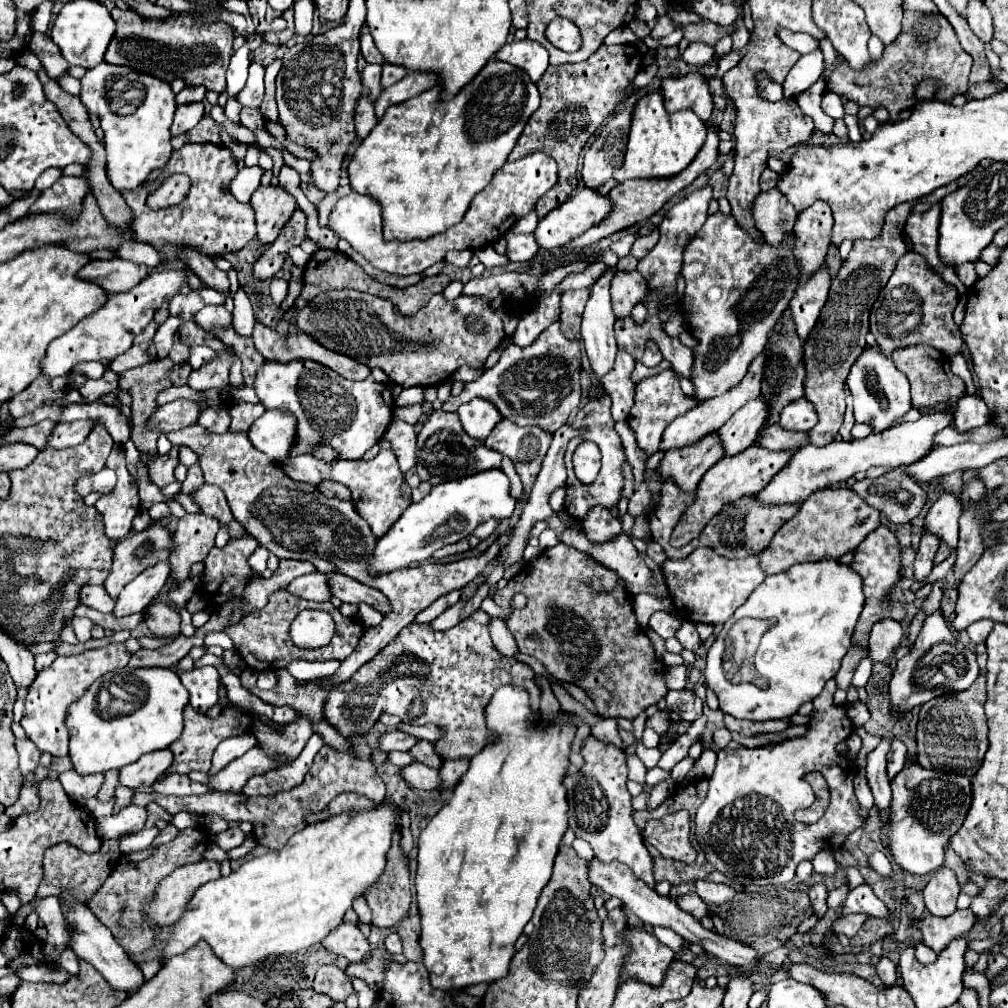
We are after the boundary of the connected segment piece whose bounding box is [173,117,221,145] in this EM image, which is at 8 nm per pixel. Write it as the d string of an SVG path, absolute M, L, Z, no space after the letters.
M203 117L203 119L199 121L199 127L193 127L191 131L187 131L187 133L181 135L181 137L175 137L173 141L177 143L177 139L179 139L179 143L185 143L185 141L189 141L189 143L209 143L209 141L211 141L211 143L221 145L217 123L215 123L211 117Z

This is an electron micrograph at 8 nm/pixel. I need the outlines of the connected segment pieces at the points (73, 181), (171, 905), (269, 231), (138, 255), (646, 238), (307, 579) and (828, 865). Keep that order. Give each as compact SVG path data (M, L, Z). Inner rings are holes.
M61 177L51 189L43 191L39 199L31 205L29 213L51 213L63 211L75 217L81 209L81 199L87 195L89 187L83 177Z
M207 859L175 869L159 883L153 901L147 905L147 919L161 927L173 925L175 919L187 911L187 903L191 901L191 895L195 895L195 889L219 877L221 865Z
M281 185L259 187L251 195L257 221L257 239L261 243L273 243L297 209L297 201Z
M123 243L117 251L115 251L121 259L133 261L133 263L145 263L151 269L157 269L161 265L161 257L157 255L157 251L149 245L141 245L141 243Z
M653 231L653 233L649 233L649 235L643 235L643 237L639 237L635 243L633 243L633 247L631 247L631 255L633 257L645 257L645 253L647 251L651 251L655 245L657 245L657 241L659 241L659 231Z
M317 571L297 577L293 583L289 583L287 591L309 601L331 601L333 597L331 589L327 587L327 575L317 573Z
M821 851L811 863L813 863L815 871L821 873L821 875L825 875L825 877L835 875L835 871L839 869L839 865L837 865L835 859L833 859L833 853L829 853L829 851Z

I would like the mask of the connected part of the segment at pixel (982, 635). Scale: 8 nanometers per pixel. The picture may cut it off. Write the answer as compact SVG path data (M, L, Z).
M982 619L971 624L966 631L974 644L981 644L985 643L993 625L990 619Z

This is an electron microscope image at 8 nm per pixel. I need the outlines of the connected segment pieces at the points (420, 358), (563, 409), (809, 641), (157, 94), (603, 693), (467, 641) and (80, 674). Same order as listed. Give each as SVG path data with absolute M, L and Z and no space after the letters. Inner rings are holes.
M353 289L323 291L323 295L317 295L299 309L297 327L335 353L347 355L371 369L383 369L401 387L445 383L461 365L483 365L489 353L501 343L501 319L489 309L485 297L475 295L459 295L455 301L445 301L443 295L435 295L421 311L405 317L399 315L391 301L375 295ZM467 315L479 315L485 321L485 329L471 333L465 321Z
M557 321L549 325L529 347L509 345L503 349L499 361L491 369L487 369L477 381L465 383L461 395L449 397L449 401L443 403L443 411L457 411L459 405L471 401L473 397L483 397L489 399L505 419L517 425L537 425L549 433L555 433L581 403L579 373L579 343L567 339Z
M823 559L823 561L811 561L811 563L797 563L789 567L787 571L769 575L751 595L749 599L733 613L733 617L725 623L723 631L715 639L715 643L709 649L707 655L707 667L705 667L705 681L707 687L711 687L719 697L719 709L723 713L729 713L737 719L751 719L751 721L763 721L763 719L785 719L799 711L799 707L807 701L813 701L819 691L823 691L825 683L833 679L841 667L841 661L849 649L849 641L853 635L853 629L857 625L857 619L863 611L863 579L857 571L851 569L851 565L839 563L837 559ZM743 617L757 617L757 619L777 619L777 625L771 627L755 653L755 667L761 677L769 681L767 690L762 690L751 683L731 683L723 675L723 639L727 637L727 631L731 625Z
M97 63L95 67L87 69L81 77L81 103L87 107L87 111L97 113L101 119L101 129L105 133L105 151L107 151L107 175L115 189L135 189L141 181L147 179L147 175L167 163L171 157L171 133L169 127L173 123L177 103L175 93L171 91L169 83L163 83L161 79L155 79L151 75L143 75L139 71L131 71L129 67L115 67L107 63Z
M557 543L555 547L545 549L535 561L523 565L521 573L507 583L501 597L495 593L493 599L501 607L507 605L511 609L511 617L505 619L505 625L515 637L519 651L539 659L553 677L585 689L595 701L597 713L601 717L625 717L633 721L641 711L667 695L663 679L665 665L655 657L651 641L635 619L631 593L619 583L619 577L611 569L603 567L575 547ZM515 593L523 593L527 597L527 605L523 609L507 605Z
M479 609L447 631L433 631L427 623L407 625L377 657L331 691L325 705L325 721L333 725L339 735L367 733L365 729L369 729L383 711L401 717L403 723L411 721L411 725L433 723L445 731L435 743L435 751L443 761L471 759L491 739L483 709L495 687L513 683L527 687L531 693L537 691L533 669L515 657L503 657L491 643L487 623L489 615Z
M111 643L107 647L89 649L89 651L79 653L79 655L73 655L73 657L61 657L59 655L53 661L53 665L39 671L37 679L29 687L29 695L27 695L27 701L25 701L25 713L23 713L23 719L21 719L21 727L25 729L27 737L41 751L49 751L55 757L65 757L67 747L69 747L67 725L65 725L67 707L75 701L79 701L79 697L83 697L83 693L101 675L105 675L109 671L117 671L121 667L127 667L129 657L131 657L131 653L125 649L123 643Z

